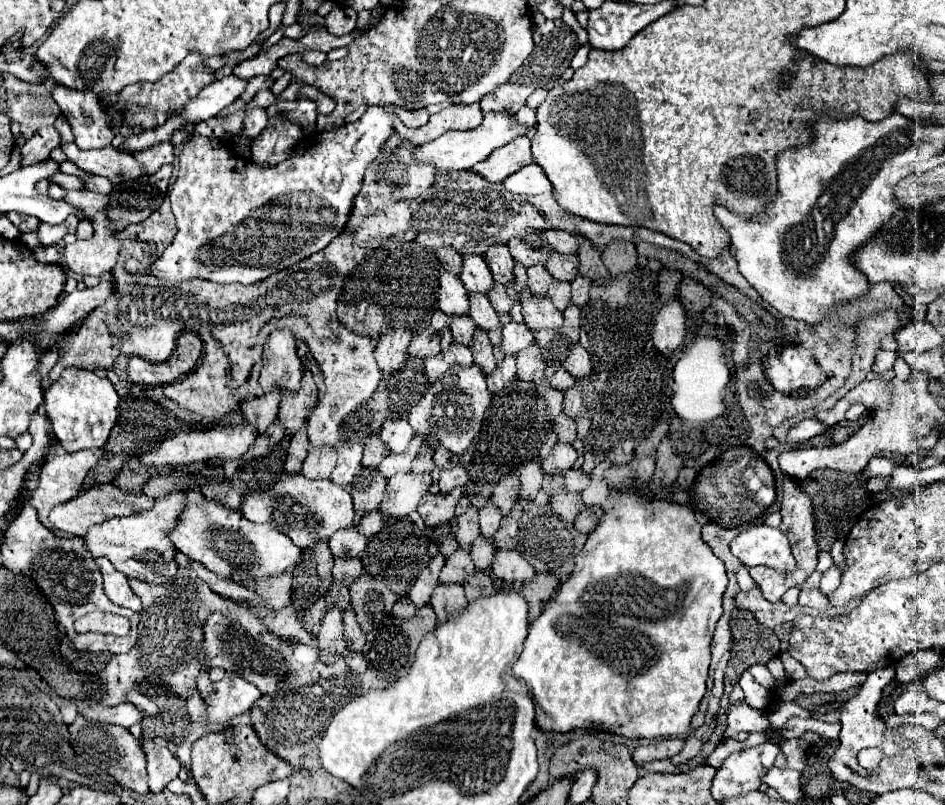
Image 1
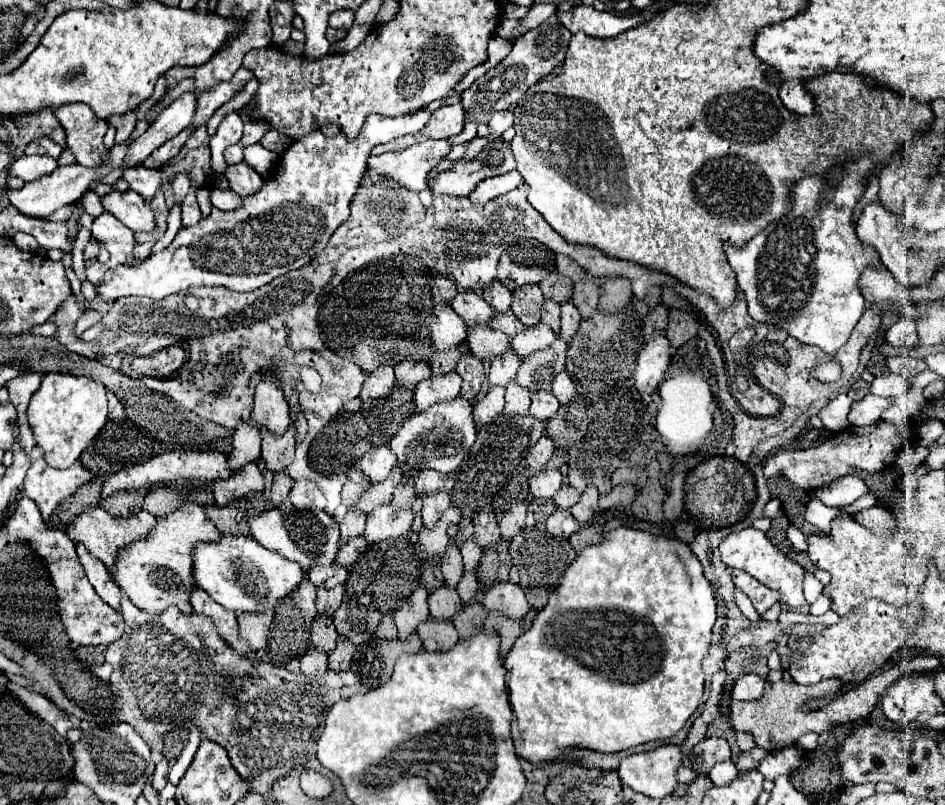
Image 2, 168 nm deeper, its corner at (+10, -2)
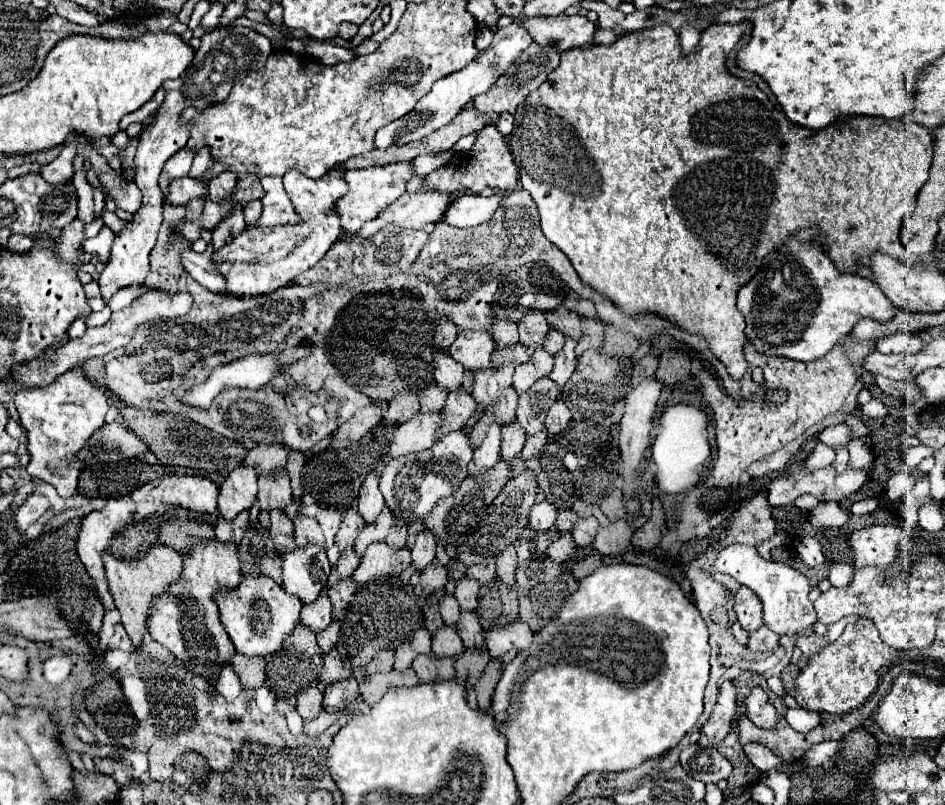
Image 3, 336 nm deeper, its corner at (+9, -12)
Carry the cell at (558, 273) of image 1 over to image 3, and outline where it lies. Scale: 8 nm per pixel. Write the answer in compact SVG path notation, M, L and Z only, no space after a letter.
M560 306L554 312L546 312L544 316L552 330L562 332L564 336L572 336L572 340L576 340L576 342L582 338L580 336L580 318L574 312L568 312L564 306Z

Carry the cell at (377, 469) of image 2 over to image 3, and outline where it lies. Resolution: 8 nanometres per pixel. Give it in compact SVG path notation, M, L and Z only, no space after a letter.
M372 472L366 476L362 488L360 488L360 496L358 496L358 514L362 516L364 524L372 524L378 514L384 508L384 500L378 488L378 474Z

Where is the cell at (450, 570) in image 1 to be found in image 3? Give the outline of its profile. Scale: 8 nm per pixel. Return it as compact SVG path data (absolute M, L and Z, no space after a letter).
M440 628L434 636L432 636L432 652L436 652L436 656L452 656L458 658L464 652L462 640L456 634L456 628Z

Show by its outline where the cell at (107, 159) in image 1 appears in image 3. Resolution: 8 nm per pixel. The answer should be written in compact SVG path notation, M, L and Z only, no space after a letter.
M178 178L170 182L170 196L168 202L174 204L188 204L194 198L208 198L208 188L200 180L192 178Z

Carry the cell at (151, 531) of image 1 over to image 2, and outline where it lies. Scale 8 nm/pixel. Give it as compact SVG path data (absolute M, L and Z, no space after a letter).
M187 502L179 510L157 518L151 532L127 546L121 546L115 552L115 572L113 578L119 588L135 602L135 606L145 612L157 614L169 606L179 606L183 612L191 612L189 590L193 586L193 568L191 568L191 550L197 542L217 542L221 532L205 516L203 508L197 502Z

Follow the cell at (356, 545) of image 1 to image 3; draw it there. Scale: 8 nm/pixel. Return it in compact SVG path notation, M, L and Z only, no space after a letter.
M324 592L314 604L306 604L300 612L300 624L304 624L314 634L322 632L330 622L332 622L332 604Z

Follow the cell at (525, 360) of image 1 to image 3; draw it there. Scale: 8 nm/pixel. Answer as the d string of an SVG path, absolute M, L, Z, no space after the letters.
M514 420L506 426L502 426L502 446L500 446L500 458L510 462L514 458L520 456L522 448L524 448L524 442L526 442L526 434L524 430L520 428L520 424Z

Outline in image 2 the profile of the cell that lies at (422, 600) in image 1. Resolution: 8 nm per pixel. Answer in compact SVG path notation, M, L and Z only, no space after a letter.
M417 586L417 590L401 602L401 606L393 612L395 624L399 630L399 638L407 638L411 632L417 630L417 624L429 618L429 606L427 606L427 588Z

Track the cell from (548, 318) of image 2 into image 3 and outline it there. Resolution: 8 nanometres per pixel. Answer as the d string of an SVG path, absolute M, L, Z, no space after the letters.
M550 330L548 336L546 336L546 342L544 342L544 348L546 348L552 356L556 356L556 352L560 352L562 346L564 346L564 334L560 334L560 332L556 332L556 330Z

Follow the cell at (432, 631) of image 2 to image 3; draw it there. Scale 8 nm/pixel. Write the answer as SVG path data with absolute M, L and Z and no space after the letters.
M434 654L416 656L412 668L418 676L418 684L452 680L454 678L454 660L452 658L438 658Z

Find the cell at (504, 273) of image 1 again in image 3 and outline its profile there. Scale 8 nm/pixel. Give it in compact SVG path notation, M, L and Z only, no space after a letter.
M496 320L492 326L492 338L498 348L518 344L518 326L510 320Z

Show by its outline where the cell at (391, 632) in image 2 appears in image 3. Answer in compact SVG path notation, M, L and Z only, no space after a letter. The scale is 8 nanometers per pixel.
M382 650L366 668L368 674L372 672L388 672L392 670L392 664L394 664L394 652L392 650Z

